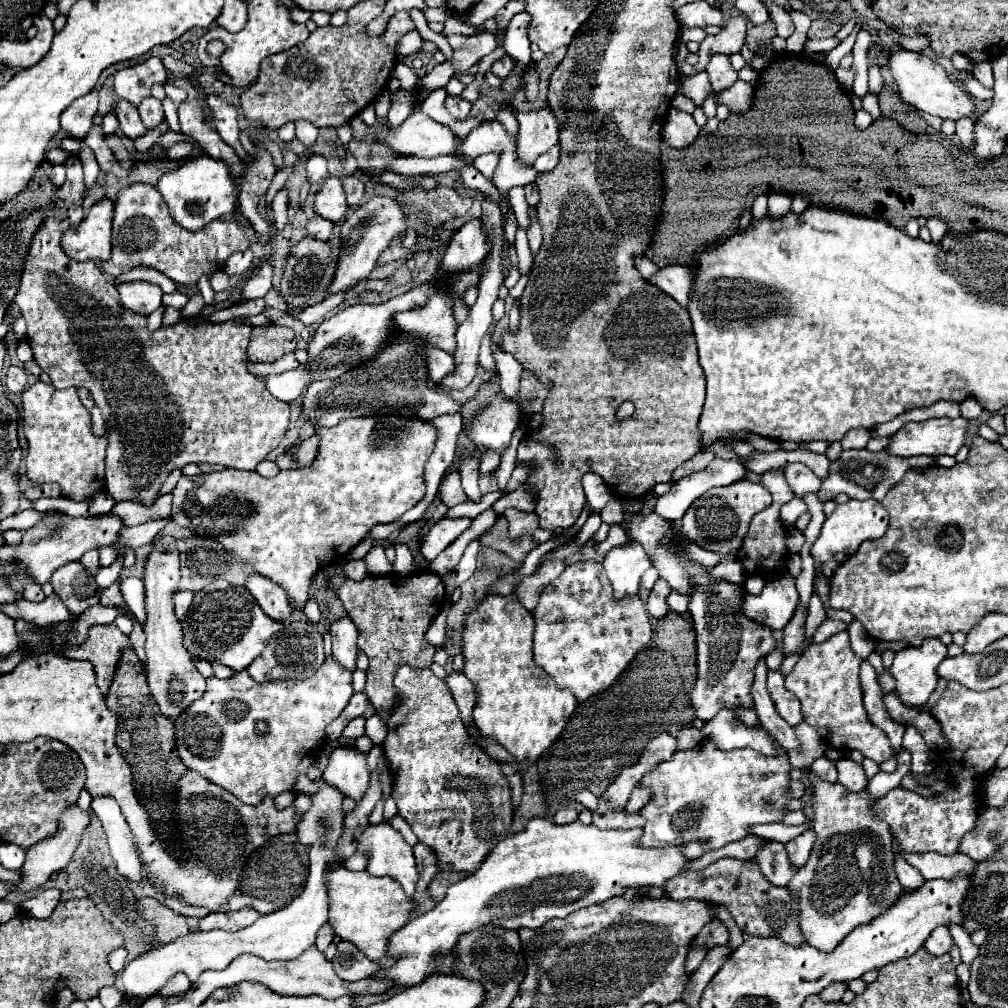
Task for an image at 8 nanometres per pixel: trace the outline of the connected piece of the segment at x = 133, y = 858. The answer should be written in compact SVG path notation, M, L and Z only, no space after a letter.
M96 796L92 800L92 812L100 818L104 832L108 836L112 858L116 860L118 872L128 876L130 880L138 882L142 878L142 862L134 844L134 836L130 826L126 824L120 806L112 796Z

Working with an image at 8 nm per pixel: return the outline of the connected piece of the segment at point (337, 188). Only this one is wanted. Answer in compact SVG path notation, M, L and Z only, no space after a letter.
M326 178L320 192L314 198L314 206L312 210L322 216L324 220L332 220L332 222L342 222L348 214L348 206L346 206L346 194L342 188L340 178Z

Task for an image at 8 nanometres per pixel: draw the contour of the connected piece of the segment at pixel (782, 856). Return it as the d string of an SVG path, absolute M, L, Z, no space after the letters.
M766 840L762 844L762 848L756 852L756 862L760 864L760 870L764 872L764 876L770 884L786 886L790 882L790 878L796 874L794 868L790 866L784 844L780 844L776 840Z

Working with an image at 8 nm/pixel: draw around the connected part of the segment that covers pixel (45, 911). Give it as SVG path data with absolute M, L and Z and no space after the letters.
M44 890L36 896L26 898L20 904L20 908L32 918L46 918L56 908L58 902L60 902L60 892L58 890Z

